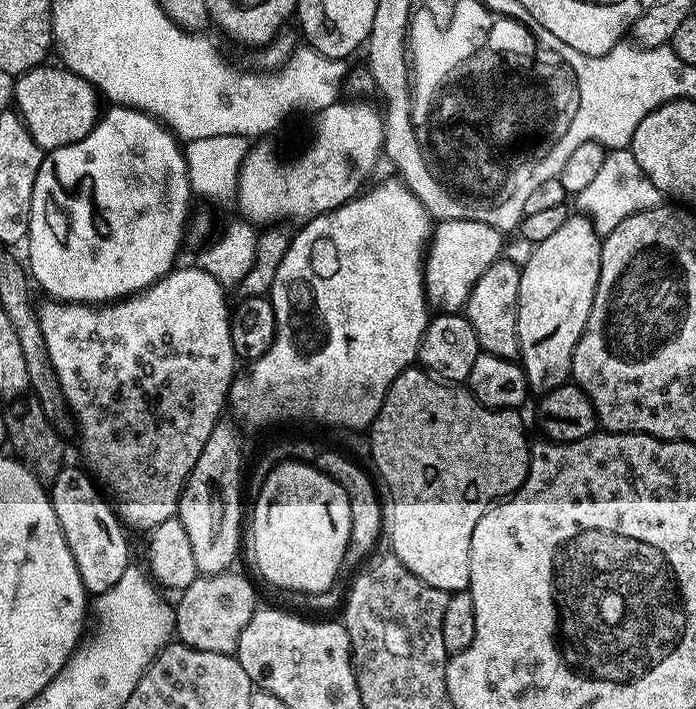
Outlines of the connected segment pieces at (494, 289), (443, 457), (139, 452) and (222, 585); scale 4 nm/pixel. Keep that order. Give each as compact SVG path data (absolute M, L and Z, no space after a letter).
M507 258L498 259L486 269L482 278L478 278L478 282L474 282L474 290L470 290L470 298L462 309L470 326L474 326L474 334L478 338L481 349L507 360L520 355L518 326L516 325L519 285L520 268Z
M419 366L407 368L402 374L398 374L398 378L394 378L394 382L388 387L388 393L382 402L380 412L378 415L376 415L376 420L370 426L370 433L372 432L372 460L374 463L376 463L376 468L378 471L380 471L380 476L382 479L384 479L385 486L388 487L389 498L392 499L392 508L390 504L390 511L386 516L386 536L387 539L388 536L390 539L392 539L392 548L390 548L391 555L398 557L398 559L402 562L402 566L406 566L406 570L410 570L410 574L414 574L418 578L422 578L422 582L426 582L430 586L434 586L438 590L442 590L443 592L447 592L449 594L454 592L463 592L465 589L467 589L468 583L470 582L470 538L474 534L474 526L478 526L478 518L482 518L482 514L486 514L493 504L511 496L513 492L517 492L517 490L519 490L522 486L522 482L528 473L530 440L527 440L527 438L524 437L524 424L522 421L520 421L520 415L521 413L519 411L513 410L511 408L487 408L486 405L478 403L478 401L472 396L472 393L465 390L463 387L453 386L448 382L441 382L433 378L431 375L429 375L429 373L425 372L424 369Z
M173 267L171 272L161 276L144 291L134 296L125 296L123 300L99 306L47 302L48 304L44 305L41 303L38 308L42 338L46 342L46 354L50 358L50 366L54 366L54 374L58 374L58 382L62 386L62 394L68 403L69 413L78 429L78 436L80 432L80 448L85 452L83 463L91 469L95 479L106 489L107 495L114 501L116 515L129 529L151 530L176 516L176 507L184 484L188 481L190 470L194 470L194 462L198 462L198 454L202 454L202 446L206 446L206 438L210 438L210 430L214 430L214 426L222 418L223 412L220 411L223 408L225 411L228 404L228 391L232 388L232 381L238 372L238 367L236 368L238 357L228 329L230 303L228 304L227 298L224 297L225 285L220 284L218 278L211 276L205 268L180 267Z
M236 570L213 576L197 575L196 580L179 593L177 600L180 601L174 604L175 639L194 650L210 650L210 654L227 656L235 653L238 638L242 630L246 630L246 622L250 622L258 607L255 586L246 577L239 576Z

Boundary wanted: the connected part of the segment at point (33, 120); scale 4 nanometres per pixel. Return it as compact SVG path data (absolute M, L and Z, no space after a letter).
M52 62L22 73L15 77L13 84L16 84L12 88L12 96L16 99L15 111L28 128L34 142L38 142L42 149L70 146L86 138L86 134L94 130L96 121L102 115L102 100L95 84L86 82L86 78L66 67L55 68Z

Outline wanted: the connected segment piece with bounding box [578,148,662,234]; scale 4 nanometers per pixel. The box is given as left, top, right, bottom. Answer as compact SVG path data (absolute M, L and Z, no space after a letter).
M617 148L605 155L598 174L590 181L590 186L586 186L586 190L578 193L578 200L579 211L592 221L597 233L606 234L614 230L618 222L630 218L630 214L638 214L642 210L657 207L661 203L662 194L658 186L650 182L642 166L638 166L634 154L628 148Z

